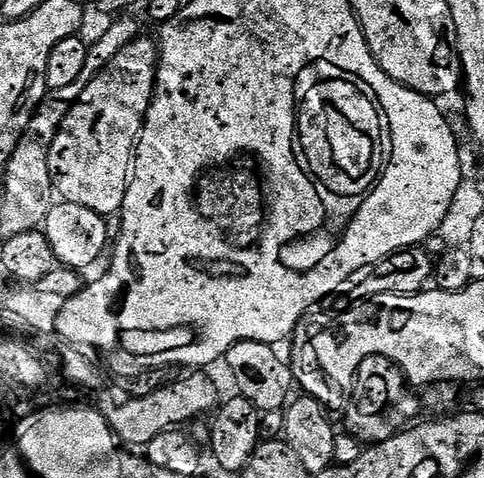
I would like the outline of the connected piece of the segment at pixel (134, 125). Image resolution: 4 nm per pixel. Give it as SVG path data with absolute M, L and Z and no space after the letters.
M144 38L126 45L82 89L48 154L53 192L63 202L94 209L105 217L115 216L124 206L136 141L156 89L158 43Z

